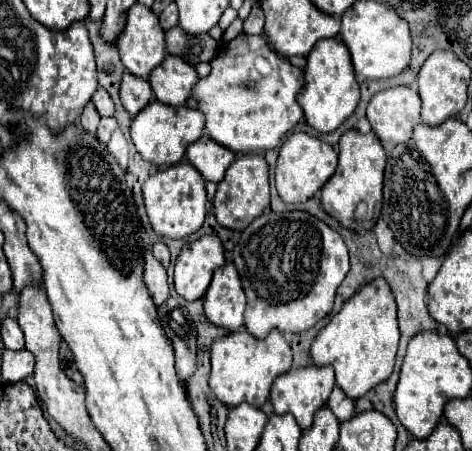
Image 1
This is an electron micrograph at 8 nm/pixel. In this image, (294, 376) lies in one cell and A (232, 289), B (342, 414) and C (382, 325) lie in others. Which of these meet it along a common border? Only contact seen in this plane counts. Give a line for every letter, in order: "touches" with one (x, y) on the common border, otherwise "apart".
A: apart
B: touches (329, 394)
C: touches (326, 365)

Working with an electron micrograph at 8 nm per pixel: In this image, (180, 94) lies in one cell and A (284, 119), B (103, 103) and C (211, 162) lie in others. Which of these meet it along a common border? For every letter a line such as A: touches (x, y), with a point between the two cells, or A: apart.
A: touches (192, 87)
B: apart
C: apart

